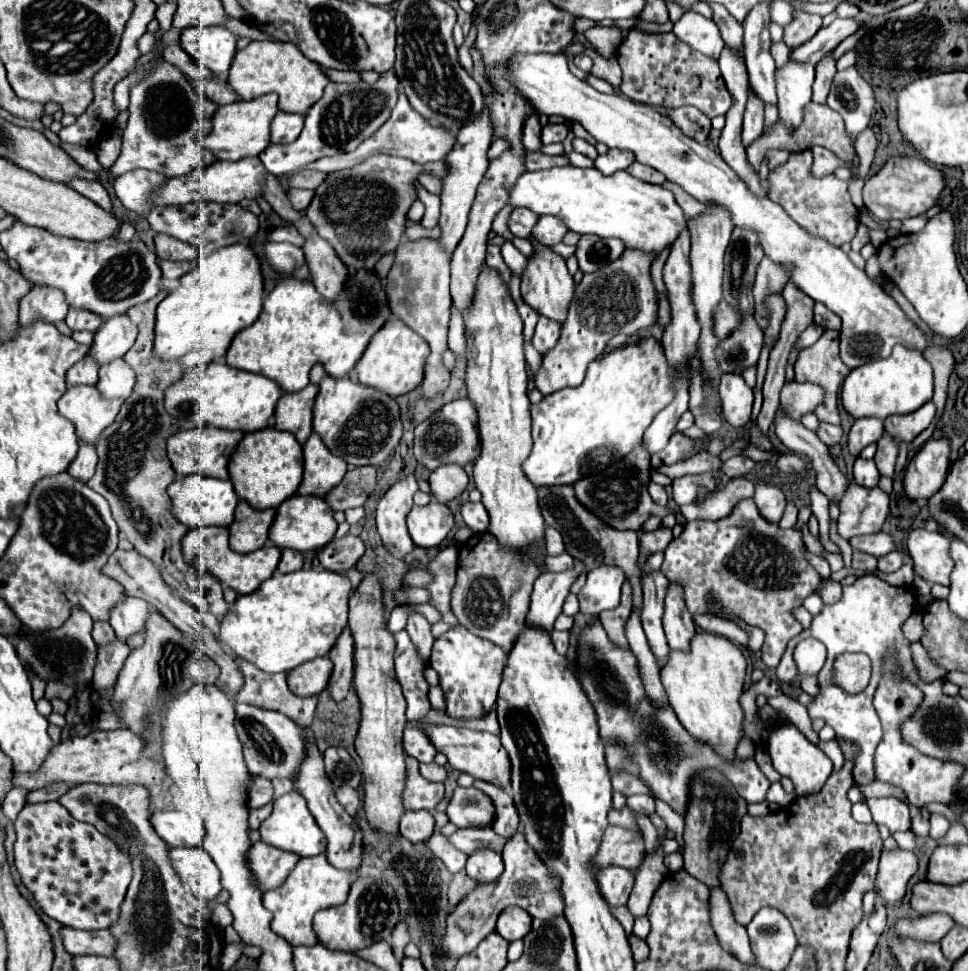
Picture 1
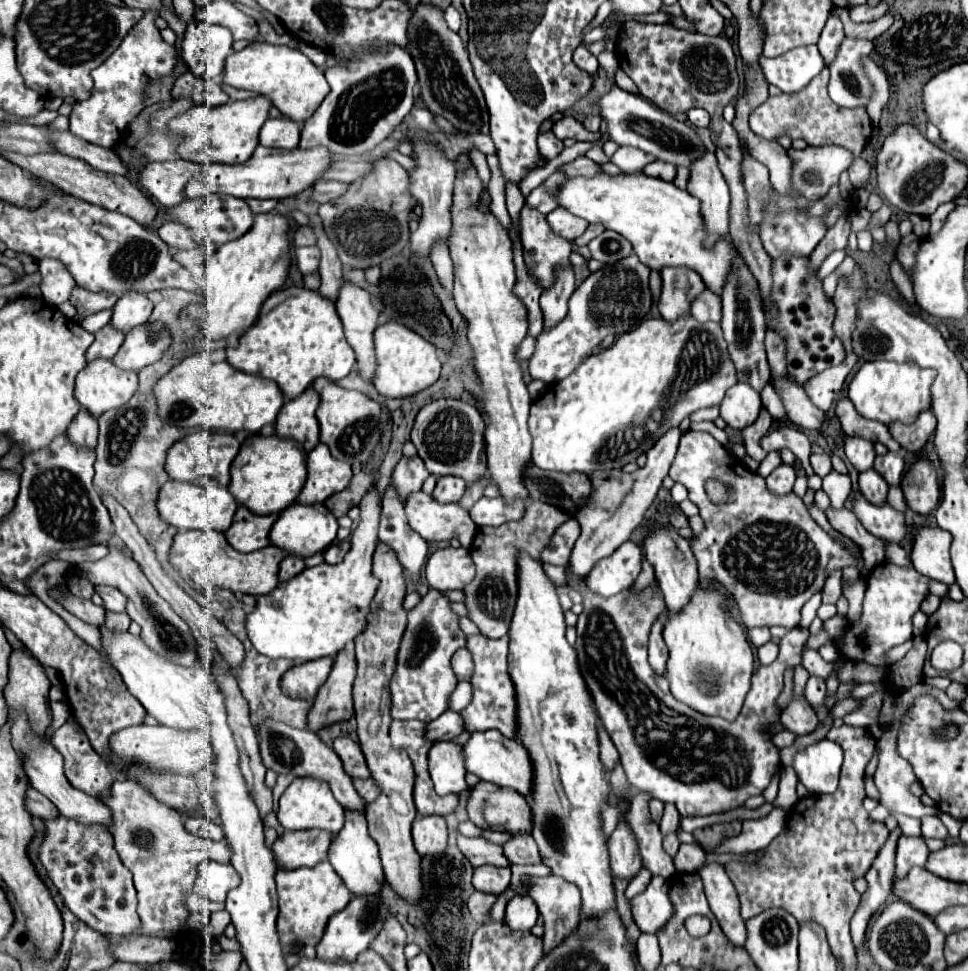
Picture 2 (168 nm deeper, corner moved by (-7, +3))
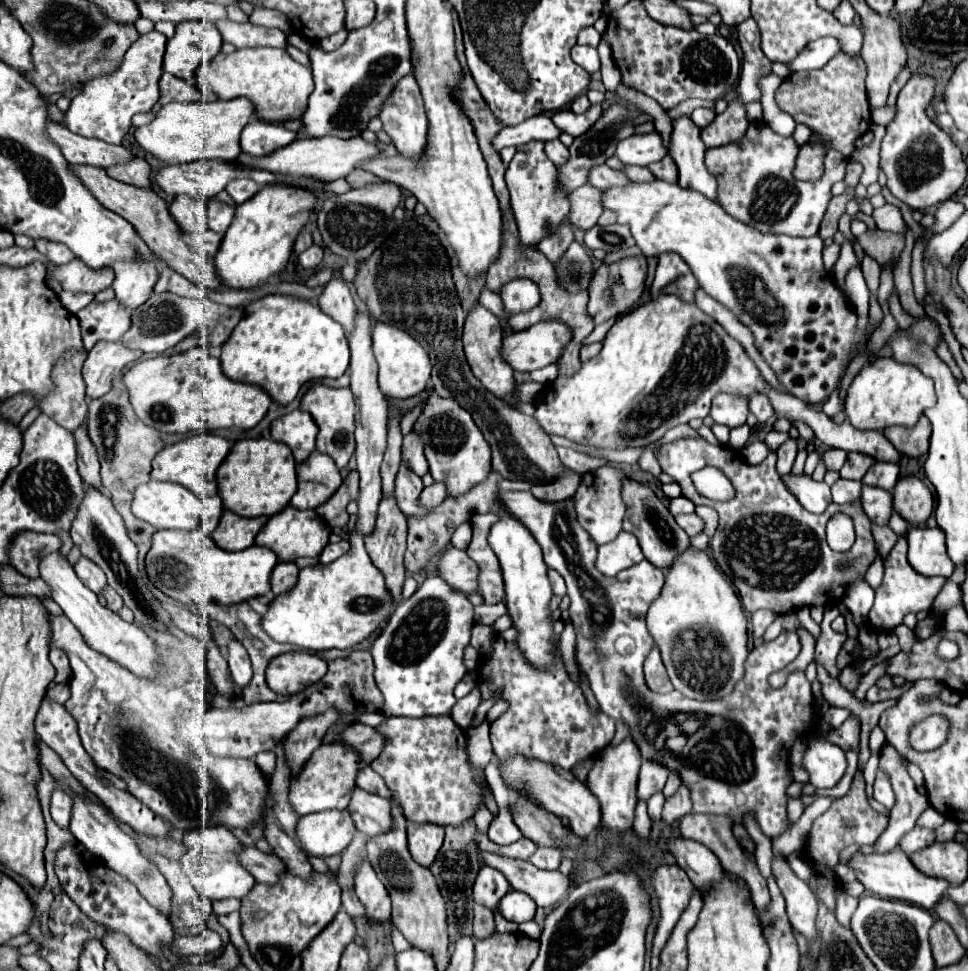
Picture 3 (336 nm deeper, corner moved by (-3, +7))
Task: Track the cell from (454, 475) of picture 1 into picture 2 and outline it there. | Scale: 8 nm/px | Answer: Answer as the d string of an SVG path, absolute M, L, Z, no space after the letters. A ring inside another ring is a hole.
M442 476L436 482L436 488L432 492L432 498L440 504L452 504L458 502L466 492L466 482L460 476Z

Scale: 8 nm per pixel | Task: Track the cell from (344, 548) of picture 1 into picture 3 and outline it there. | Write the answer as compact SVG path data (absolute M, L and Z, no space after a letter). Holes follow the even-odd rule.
M342 540L342 542L338 542L338 544L328 544L328 546L322 550L322 554L320 554L320 562L322 562L322 564L330 564L330 562L334 562L336 558L340 558L342 554L346 554L348 548L350 548L350 544L348 544L346 540Z

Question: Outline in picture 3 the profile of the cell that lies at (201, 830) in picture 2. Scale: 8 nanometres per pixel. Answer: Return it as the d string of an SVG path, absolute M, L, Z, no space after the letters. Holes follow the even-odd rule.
M206 826L206 828L195 828L192 832L186 832L186 840L196 840L202 844L202 852L198 856L204 856L208 860L208 874L198 884L198 894L208 900L222 900L222 898L242 898L250 892L250 888L256 884L254 876L242 868L238 860L238 852L242 852L244 844L224 826Z

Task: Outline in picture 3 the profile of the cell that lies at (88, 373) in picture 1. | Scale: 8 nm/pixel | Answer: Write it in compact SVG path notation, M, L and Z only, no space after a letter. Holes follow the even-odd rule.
M116 298L108 302L92 300L76 314L82 328L84 348L90 350L98 340L120 340L130 328L130 312L132 310Z

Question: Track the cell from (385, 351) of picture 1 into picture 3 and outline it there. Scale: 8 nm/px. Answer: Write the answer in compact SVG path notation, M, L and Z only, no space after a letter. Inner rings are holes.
M376 324L374 332L372 332L372 348L374 348L374 356L380 368L378 374L378 384L380 390L388 396L388 398L396 398L396 400L406 400L412 398L416 394L420 394L428 380L430 380L430 370L432 364L426 356L426 350L406 332L402 332L400 328L388 326L388 324Z

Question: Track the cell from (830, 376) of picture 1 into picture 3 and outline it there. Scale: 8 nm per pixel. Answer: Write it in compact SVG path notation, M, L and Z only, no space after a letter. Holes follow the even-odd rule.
M844 242L842 248L840 248L840 256L838 256L838 260L836 260L834 268L832 268L832 276L834 276L834 280L840 284L842 290L844 290L844 276L846 276L848 268L852 268L852 266L856 266L856 264L860 264L860 262L858 262L856 256L854 256L852 244L850 244L850 242Z

